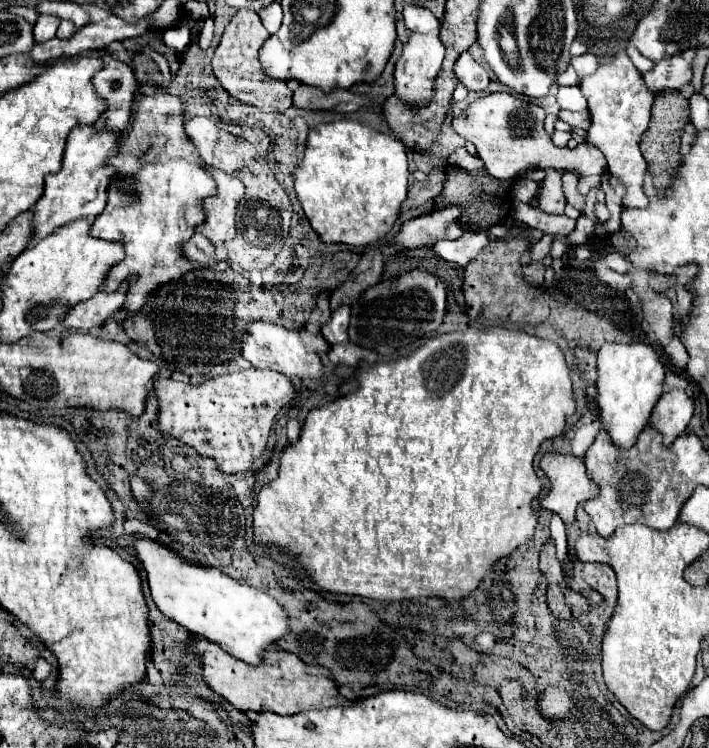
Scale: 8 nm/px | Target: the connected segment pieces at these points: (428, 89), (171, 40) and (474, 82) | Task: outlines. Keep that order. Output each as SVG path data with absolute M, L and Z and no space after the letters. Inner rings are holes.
M412 33L404 45L402 55L396 61L394 83L396 83L396 97L400 97L406 105L426 105L432 99L434 79L440 71L444 59L444 45L438 35L434 33Z
M170 27L164 31L164 43L182 53L190 45L190 31L186 27Z
M462 53L454 65L454 73L460 79L460 83L464 83L468 89L472 91L484 91L490 83L488 71L478 65L468 53Z

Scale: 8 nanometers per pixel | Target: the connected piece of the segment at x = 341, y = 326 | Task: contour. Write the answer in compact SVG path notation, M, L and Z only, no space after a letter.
M340 305L340 309L332 311L328 323L324 323L324 327L322 327L322 335L330 345L348 341L348 319L350 319L348 305Z

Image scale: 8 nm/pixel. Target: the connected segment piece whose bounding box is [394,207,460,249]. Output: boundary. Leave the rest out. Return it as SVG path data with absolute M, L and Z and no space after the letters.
M446 207L440 211L434 211L430 215L422 215L416 219L410 219L402 225L400 233L394 237L394 245L400 249L410 247L422 247L422 245L434 245L436 241L444 239L444 229L450 221L456 221L460 215L458 207Z

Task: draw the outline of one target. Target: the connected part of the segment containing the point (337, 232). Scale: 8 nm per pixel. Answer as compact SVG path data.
M340 119L332 123L320 123L308 133L306 151L294 175L294 191L300 199L304 215L308 217L312 229L320 235L324 243L346 243L346 245L368 245L382 235L386 235L396 217L402 201L406 199L406 185L408 185L408 159L406 147L388 133L376 131L366 123Z

